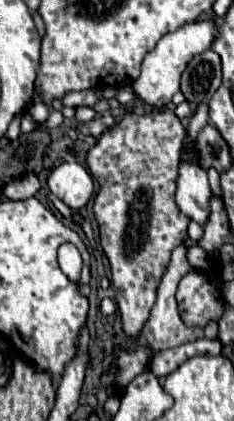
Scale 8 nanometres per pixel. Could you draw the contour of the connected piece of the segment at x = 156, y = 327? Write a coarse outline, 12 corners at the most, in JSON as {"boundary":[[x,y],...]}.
{"boundary":[[185,245],[171,253],[143,327],[153,351],[203,337],[177,315],[177,283],[193,271]]}

